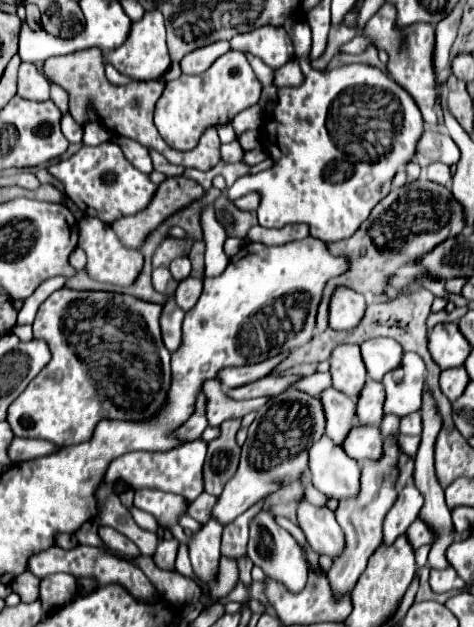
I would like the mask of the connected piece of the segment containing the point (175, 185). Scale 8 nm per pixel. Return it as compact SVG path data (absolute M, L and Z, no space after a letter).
M170 177L170 179L164 179L164 181L158 185L158 191L154 193L154 197L152 197L152 201L150 201L150 205L148 205L146 209L138 211L138 213L134 213L134 215L116 219L116 221L112 223L112 229L114 229L114 233L118 235L118 239L120 239L126 247L138 249L138 247L144 243L144 239L148 237L148 233L150 233L152 229L156 229L168 215L172 215L172 213L176 213L178 209L186 207L190 201L194 201L194 199L200 197L202 193L204 193L204 189L202 189L196 181L192 181L192 179L186 179L186 177Z

